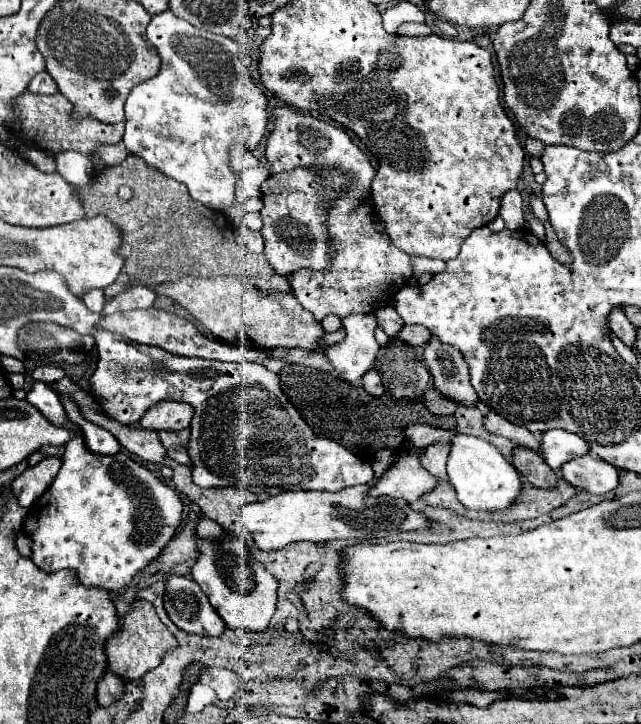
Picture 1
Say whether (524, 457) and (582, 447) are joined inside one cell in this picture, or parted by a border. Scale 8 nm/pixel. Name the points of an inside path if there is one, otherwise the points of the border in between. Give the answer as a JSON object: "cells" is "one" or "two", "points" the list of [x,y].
{"cells":"two","points":[[539,451],[544,462],[552,470],[560,472]]}

